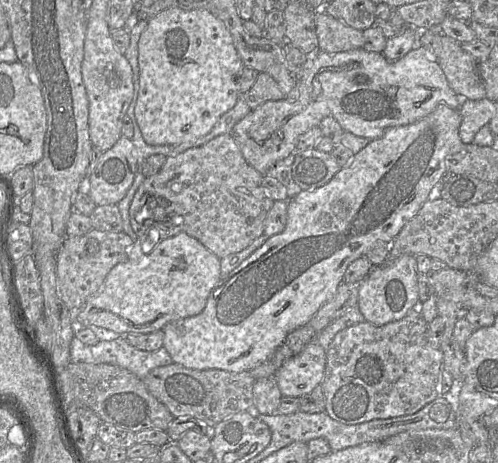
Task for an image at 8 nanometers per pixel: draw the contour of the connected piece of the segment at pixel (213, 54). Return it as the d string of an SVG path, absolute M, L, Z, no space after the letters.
M173 7L166 9L155 17L151 18L148 21L147 28L141 34L139 39L138 63L140 73L140 88L134 113L143 138L149 145L179 145L181 143L196 140L197 138L207 135L212 130L217 121L221 118L221 116L235 106L240 96L239 77L241 76L241 72L244 67L243 61L239 56L232 36L224 23L206 9L184 10Z

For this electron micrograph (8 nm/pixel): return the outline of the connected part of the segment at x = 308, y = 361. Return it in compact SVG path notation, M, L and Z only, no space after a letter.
M309 343L303 350L287 359L273 376L282 396L299 398L321 385L326 367L326 350L317 343Z

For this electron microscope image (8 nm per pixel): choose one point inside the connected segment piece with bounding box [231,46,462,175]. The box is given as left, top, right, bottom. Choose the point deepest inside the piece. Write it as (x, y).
(367, 94)

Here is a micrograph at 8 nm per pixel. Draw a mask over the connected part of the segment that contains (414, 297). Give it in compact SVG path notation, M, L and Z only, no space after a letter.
M402 255L394 262L373 267L358 291L357 306L365 321L380 326L402 319L419 301L417 274L415 255Z

